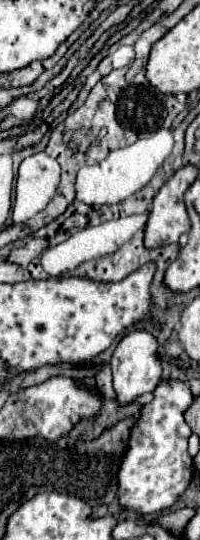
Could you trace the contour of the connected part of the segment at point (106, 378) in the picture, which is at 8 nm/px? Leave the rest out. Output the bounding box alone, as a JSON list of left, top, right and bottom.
[95,363,116,401]

